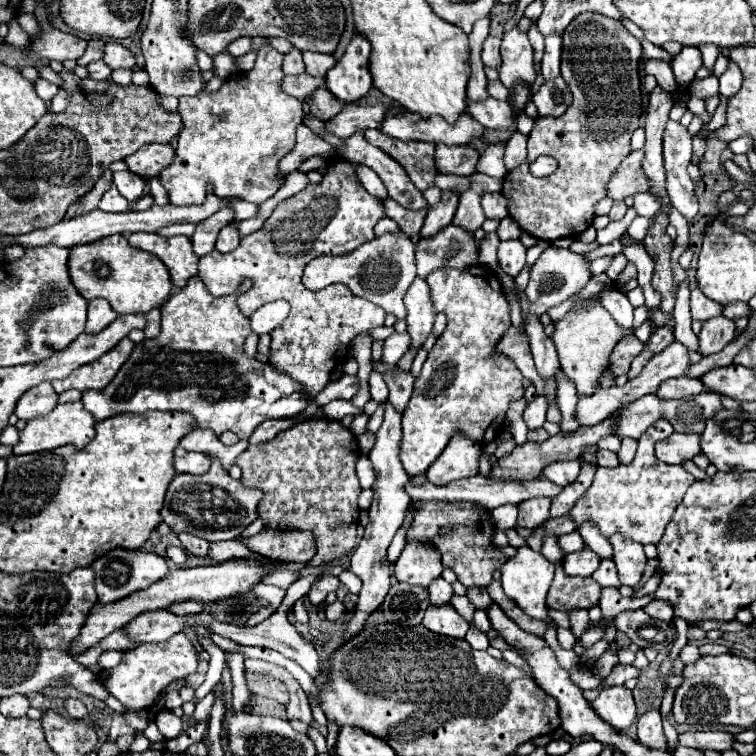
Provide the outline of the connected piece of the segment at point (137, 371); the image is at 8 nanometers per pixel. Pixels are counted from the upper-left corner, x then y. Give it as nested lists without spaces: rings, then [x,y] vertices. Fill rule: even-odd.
[[[194,276],[188,280],[188,286],[178,290],[168,298],[162,308],[162,332],[156,340],[144,340],[136,344],[128,362],[120,368],[112,384],[104,390],[84,392],[84,408],[96,418],[104,420],[116,414],[144,414],[148,410],[170,410],[170,412],[188,412],[196,418],[196,428],[210,428],[220,436],[230,430],[238,438],[248,440],[254,428],[268,418],[294,418],[308,408],[308,396],[296,380],[276,372],[270,364],[262,364],[256,358],[248,358],[242,350],[242,332],[250,330],[250,320],[238,310],[236,296],[214,298],[204,282]]]

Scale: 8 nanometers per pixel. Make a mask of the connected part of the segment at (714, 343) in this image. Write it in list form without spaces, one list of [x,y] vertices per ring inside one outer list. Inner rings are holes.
[[[724,316],[712,318],[712,320],[704,322],[702,332],[698,334],[698,352],[700,352],[702,356],[716,354],[716,352],[720,352],[728,342],[734,340],[734,334],[736,334],[734,320],[724,318]]]

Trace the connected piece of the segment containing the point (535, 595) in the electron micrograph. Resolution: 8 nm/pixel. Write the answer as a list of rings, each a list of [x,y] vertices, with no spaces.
[[[524,546],[524,548],[518,548],[518,554],[502,566],[502,580],[500,582],[502,582],[502,588],[504,588],[506,596],[512,602],[516,602],[528,616],[532,616],[536,620],[544,620],[548,624],[548,630],[546,630],[544,638],[548,640],[548,644],[556,652],[556,648],[560,648],[558,640],[556,640],[556,630],[552,628],[552,624],[556,624],[556,622],[550,618],[550,614],[546,610],[546,594],[548,594],[548,588],[550,588],[552,580],[554,580],[554,564],[548,562],[540,552],[534,552],[532,548]]]

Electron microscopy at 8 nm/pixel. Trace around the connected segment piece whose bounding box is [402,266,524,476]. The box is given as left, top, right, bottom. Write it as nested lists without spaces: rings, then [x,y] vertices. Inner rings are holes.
[[[470,266],[464,270],[438,268],[436,272],[428,274],[426,282],[430,284],[430,290],[432,290],[434,310],[444,312],[448,316],[448,326],[444,334],[436,340],[432,352],[428,354],[422,366],[422,372],[414,382],[414,394],[402,416],[402,430],[404,430],[402,460],[410,476],[424,474],[428,466],[436,460],[436,456],[440,456],[440,452],[446,448],[454,432],[466,432],[468,438],[480,444],[494,440],[494,434],[500,432],[504,426],[508,404],[524,396],[522,372],[516,368],[516,364],[512,364],[512,360],[496,352],[498,340],[504,336],[504,332],[510,326],[508,322],[510,306],[504,298],[498,276],[486,266]]]

